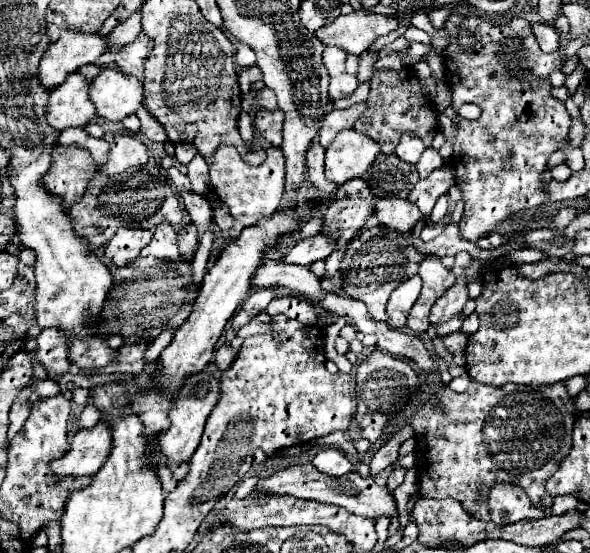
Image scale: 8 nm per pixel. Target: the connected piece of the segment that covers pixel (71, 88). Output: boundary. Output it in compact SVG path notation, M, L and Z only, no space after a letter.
M80 73L68 75L68 79L50 93L48 99L48 123L54 129L84 127L96 117L96 107L88 95L90 79Z

